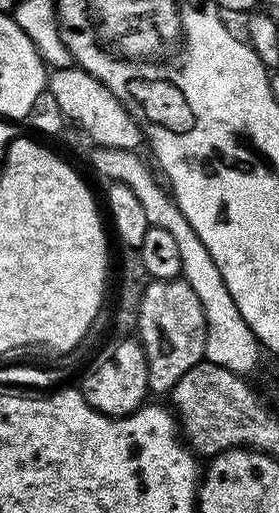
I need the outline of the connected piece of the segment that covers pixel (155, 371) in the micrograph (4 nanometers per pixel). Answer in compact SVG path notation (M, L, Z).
M182 279L173 281L151 281L143 292L139 308L137 340L143 346L149 379L147 388L152 394L170 394L171 388L189 371L189 367L204 360L205 311L201 311L201 299L197 299L197 291L189 287Z

